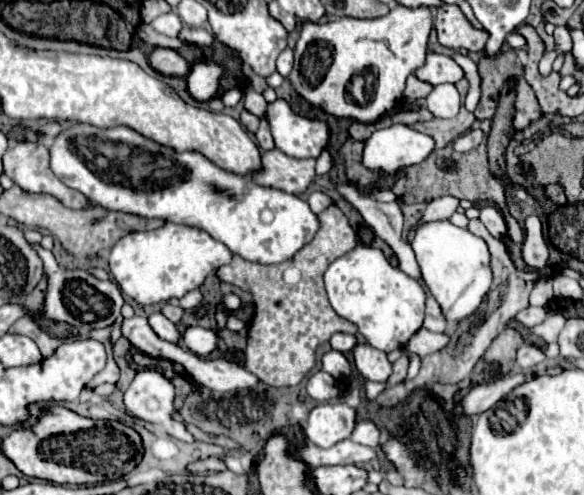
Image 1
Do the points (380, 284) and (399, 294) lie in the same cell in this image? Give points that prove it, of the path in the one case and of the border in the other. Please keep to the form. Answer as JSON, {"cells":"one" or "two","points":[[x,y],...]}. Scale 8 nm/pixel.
{"cells":"one","points":[[389,286]]}

